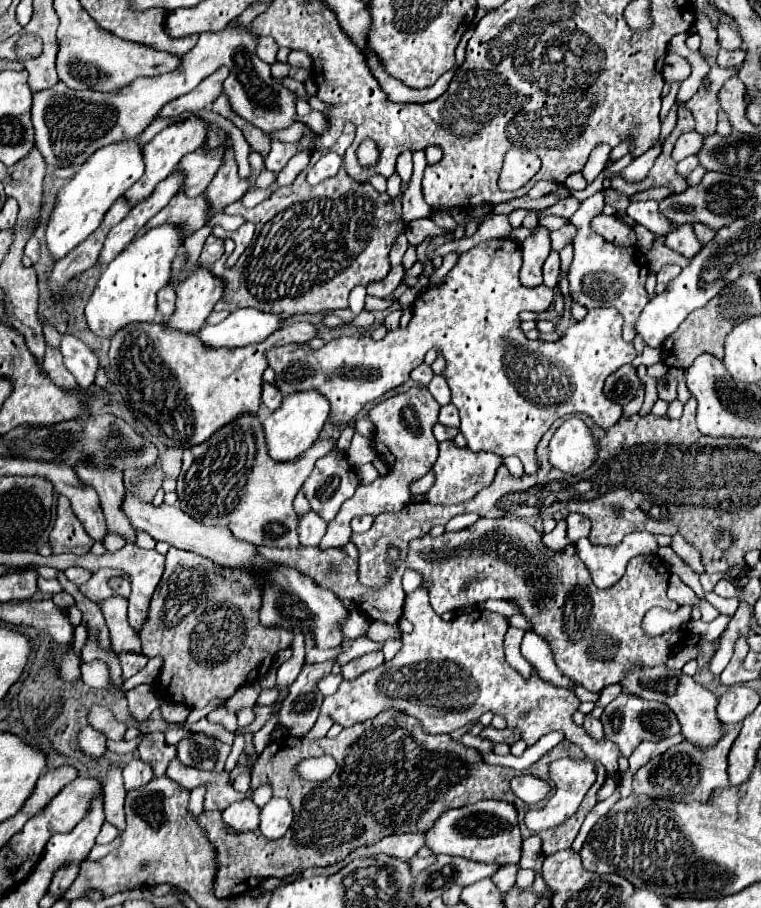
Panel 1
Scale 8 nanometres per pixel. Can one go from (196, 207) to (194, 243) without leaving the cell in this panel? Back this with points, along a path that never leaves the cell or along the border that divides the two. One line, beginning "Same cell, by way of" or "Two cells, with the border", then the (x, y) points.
Two cells, with the border (186, 237), (195, 233), (197, 230), (203, 228), (205, 225), (209, 223)

